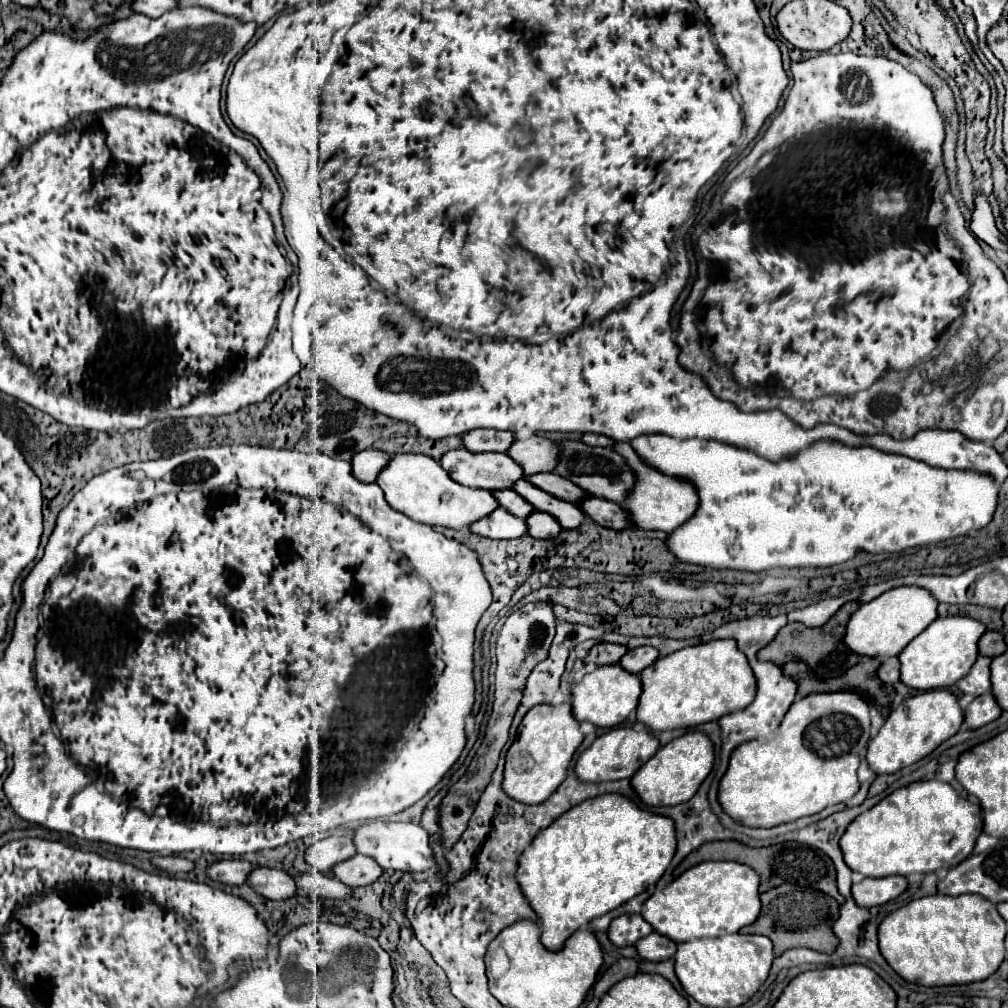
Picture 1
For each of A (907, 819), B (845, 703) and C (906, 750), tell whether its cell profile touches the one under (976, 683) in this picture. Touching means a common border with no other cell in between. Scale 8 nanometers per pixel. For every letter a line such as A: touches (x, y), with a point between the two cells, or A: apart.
A: apart
B: apart
C: touches (959, 704)

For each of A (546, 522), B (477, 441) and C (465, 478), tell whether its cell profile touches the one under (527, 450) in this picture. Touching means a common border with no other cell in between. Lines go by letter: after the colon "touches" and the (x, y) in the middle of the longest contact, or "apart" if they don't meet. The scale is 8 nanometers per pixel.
A: apart
B: touches (512, 444)
C: touches (517, 463)

